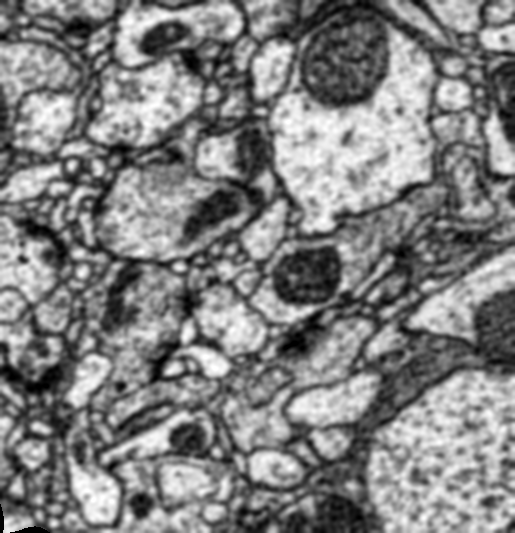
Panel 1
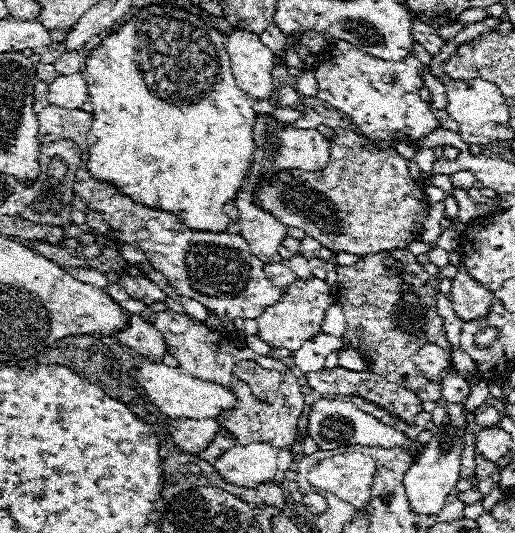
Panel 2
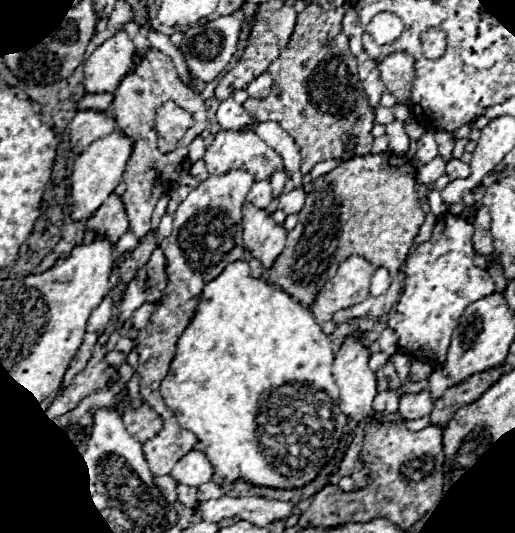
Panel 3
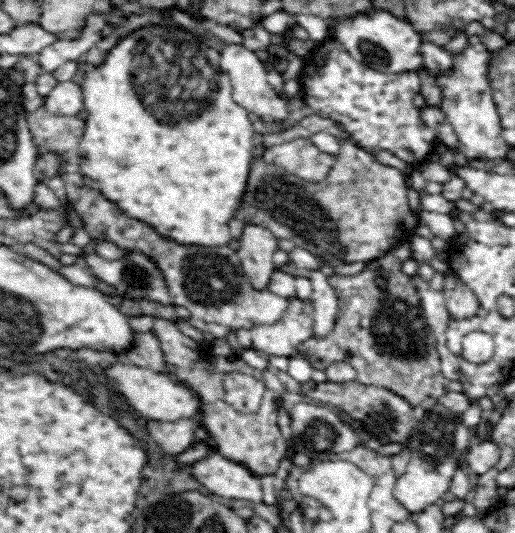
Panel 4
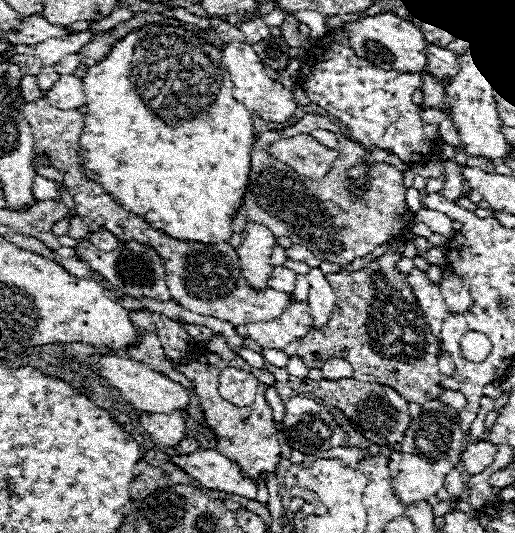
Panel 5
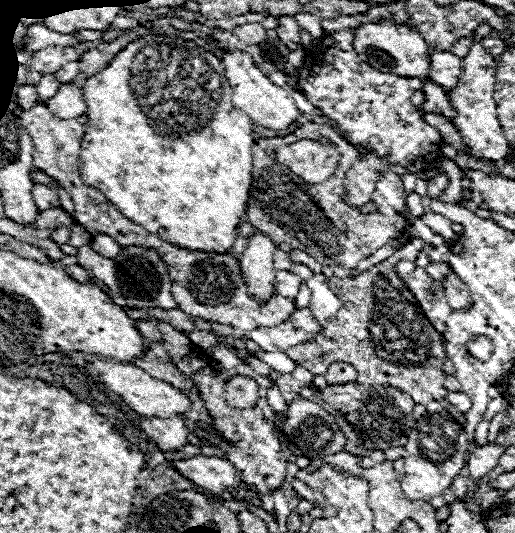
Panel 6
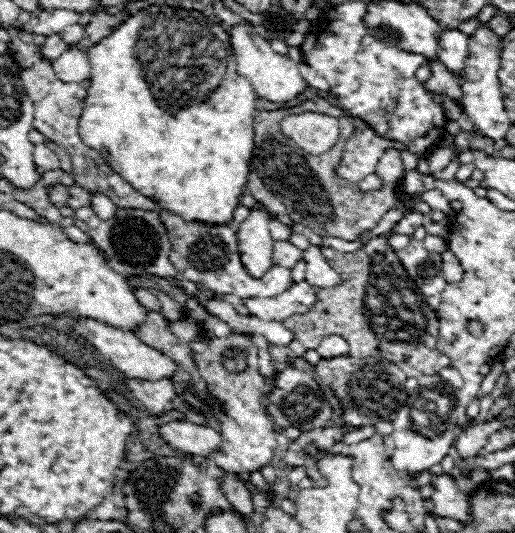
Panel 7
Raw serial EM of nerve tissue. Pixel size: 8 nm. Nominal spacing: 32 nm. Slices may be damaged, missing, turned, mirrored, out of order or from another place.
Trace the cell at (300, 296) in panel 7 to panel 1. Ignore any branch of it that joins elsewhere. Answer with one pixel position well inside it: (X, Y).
(221, 315)

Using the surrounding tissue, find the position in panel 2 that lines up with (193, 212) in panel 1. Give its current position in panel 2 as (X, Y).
(329, 204)

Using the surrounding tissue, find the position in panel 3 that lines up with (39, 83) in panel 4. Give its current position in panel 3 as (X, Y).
(181, 496)

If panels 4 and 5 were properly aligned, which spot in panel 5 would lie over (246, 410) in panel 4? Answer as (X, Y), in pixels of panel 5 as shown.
(242, 405)

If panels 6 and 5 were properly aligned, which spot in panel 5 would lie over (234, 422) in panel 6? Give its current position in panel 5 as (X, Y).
(229, 417)

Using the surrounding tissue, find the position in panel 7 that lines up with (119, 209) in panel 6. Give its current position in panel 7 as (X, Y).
(118, 173)

